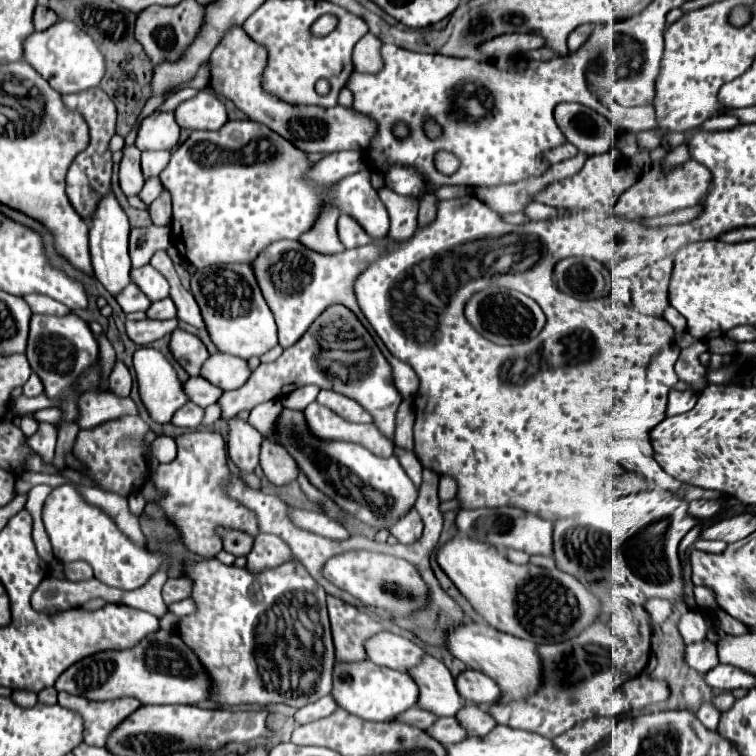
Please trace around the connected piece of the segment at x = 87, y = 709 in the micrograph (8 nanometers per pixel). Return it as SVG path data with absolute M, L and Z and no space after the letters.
M66 692L58 694L58 704L82 716L82 722L84 722L82 738L90 746L104 746L106 734L110 734L114 726L120 724L120 720L130 716L130 712L134 712L140 706L140 702L134 698L94 702L82 696L70 696Z

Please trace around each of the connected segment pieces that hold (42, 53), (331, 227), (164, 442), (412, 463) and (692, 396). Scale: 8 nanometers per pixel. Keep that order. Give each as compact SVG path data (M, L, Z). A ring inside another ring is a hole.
M58 20L50 28L42 32L32 32L28 38L24 38L24 60L44 76L44 80L60 94L72 94L82 92L86 88L96 88L106 72L104 56L100 54L94 40L78 30L74 22Z
M326 204L326 210L320 212L318 222L314 224L314 228L310 228L302 238L298 238L306 248L312 248L314 252L322 252L322 254L336 254L336 252L344 252L342 242L338 240L338 232L336 232L336 220L338 220L338 208L334 204Z
M156 436L152 442L152 454L158 462L170 462L176 457L176 442L170 436Z
M396 448L396 450L394 450L394 456L398 458L400 466L402 466L404 472L410 476L410 480L412 480L416 486L420 486L420 474L422 474L422 470L420 470L420 462L416 460L414 452L406 452L406 450L402 450L402 448Z
M670 390L668 394L668 406L666 406L666 416L676 416L676 414L684 414L688 410L694 408L698 400L698 394L692 390Z

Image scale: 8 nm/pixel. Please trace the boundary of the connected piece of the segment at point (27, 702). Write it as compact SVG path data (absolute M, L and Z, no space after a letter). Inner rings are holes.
M16 690L16 692L12 692L12 700L14 700L14 704L18 704L18 706L28 706L28 708L32 708L38 700L36 700L36 694L32 694L32 692L20 692L20 690Z

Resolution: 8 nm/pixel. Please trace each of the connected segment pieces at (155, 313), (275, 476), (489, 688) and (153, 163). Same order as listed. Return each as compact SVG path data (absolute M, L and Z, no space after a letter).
M170 298L158 300L154 302L148 310L146 310L148 318L156 318L156 320L166 320L166 318L176 318L176 306Z
M264 438L260 446L260 466L272 484L282 486L296 480L298 464L294 462L294 458L286 452L282 444L274 444L268 438Z
M478 670L460 672L456 676L456 688L458 688L458 694L466 702L474 702L474 704L484 704L484 702L490 704L490 702L498 700L498 696L500 696L498 684Z
M144 152L142 154L142 174L144 180L148 180L150 176L158 176L170 160L170 152Z

